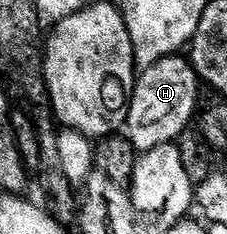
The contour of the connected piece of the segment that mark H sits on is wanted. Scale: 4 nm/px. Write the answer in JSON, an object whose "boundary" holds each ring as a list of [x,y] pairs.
{"boundary":[[[183,55],[168,56],[160,60],[150,70],[139,73],[132,98],[128,106],[126,135],[137,153],[154,150],[154,146],[179,141],[189,131],[191,122],[198,112],[196,99],[200,96],[201,81],[195,70]]]}

